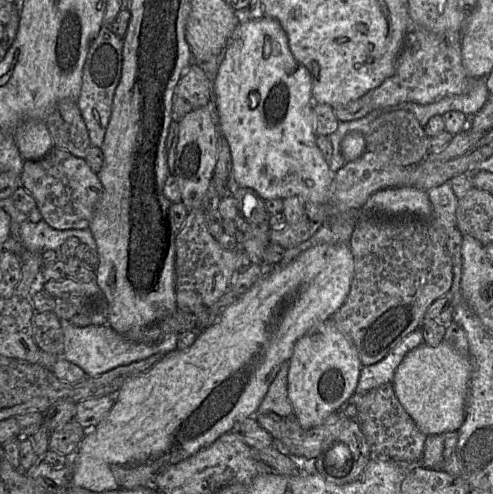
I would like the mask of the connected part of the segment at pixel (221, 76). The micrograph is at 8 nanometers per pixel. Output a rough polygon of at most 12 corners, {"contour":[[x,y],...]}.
{"contour":[[239,21],[212,83],[234,179],[324,201],[309,73]]}

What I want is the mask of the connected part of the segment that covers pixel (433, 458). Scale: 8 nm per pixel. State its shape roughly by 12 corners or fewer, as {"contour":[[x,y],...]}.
{"contour":[[458,432],[427,435],[421,465],[443,470]]}

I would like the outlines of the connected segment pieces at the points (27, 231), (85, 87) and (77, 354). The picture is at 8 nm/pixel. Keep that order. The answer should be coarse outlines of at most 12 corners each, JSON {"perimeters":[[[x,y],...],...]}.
{"perimeters":[[[43,219],[20,224],[26,251],[58,250],[70,237],[90,248],[98,266],[96,243],[89,228],[57,230]],[[103,25],[82,70],[77,106],[101,147],[122,72],[123,38]],[[59,319],[62,357],[88,377],[176,349],[128,340],[108,325]]]}

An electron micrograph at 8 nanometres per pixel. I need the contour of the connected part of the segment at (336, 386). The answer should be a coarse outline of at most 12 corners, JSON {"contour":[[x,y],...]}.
{"contour":[[331,318],[294,345],[287,394],[305,429],[354,393],[362,369]]}

